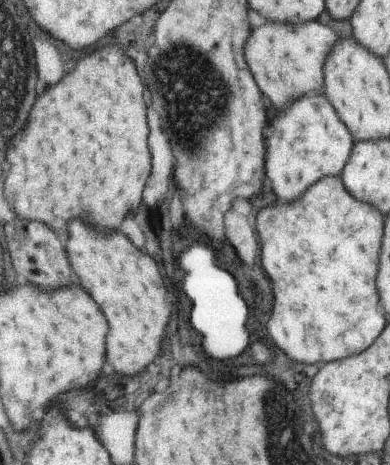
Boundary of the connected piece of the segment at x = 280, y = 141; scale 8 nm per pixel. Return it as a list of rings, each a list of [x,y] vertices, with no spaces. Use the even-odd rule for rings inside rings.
[[[318,93],[316,96],[306,96],[306,100],[294,102],[294,108],[287,107],[274,122],[272,122],[272,138],[270,138],[270,186],[278,200],[282,202],[294,202],[301,198],[315,183],[325,177],[340,177],[346,163],[349,162],[356,140],[352,138],[350,131],[338,118],[333,105],[324,96]]]

